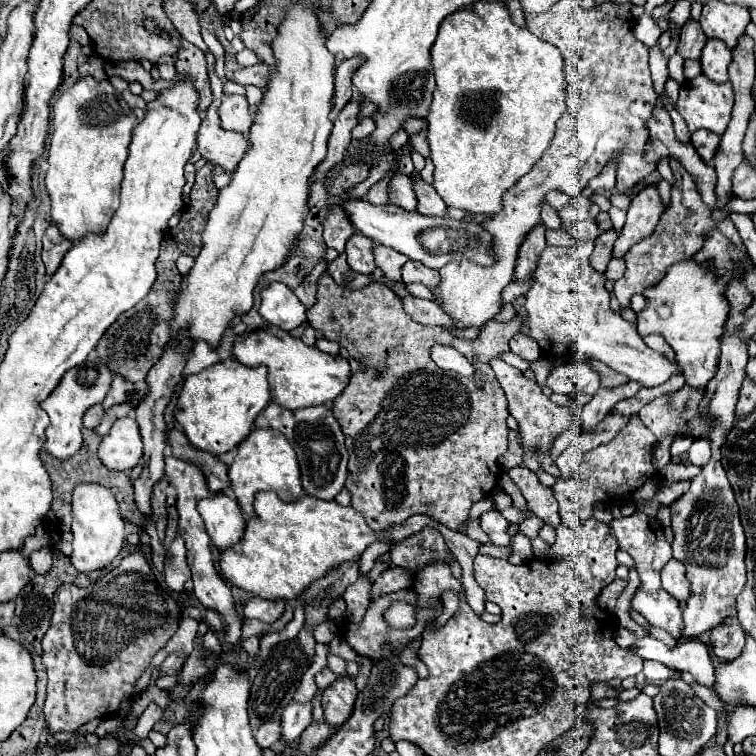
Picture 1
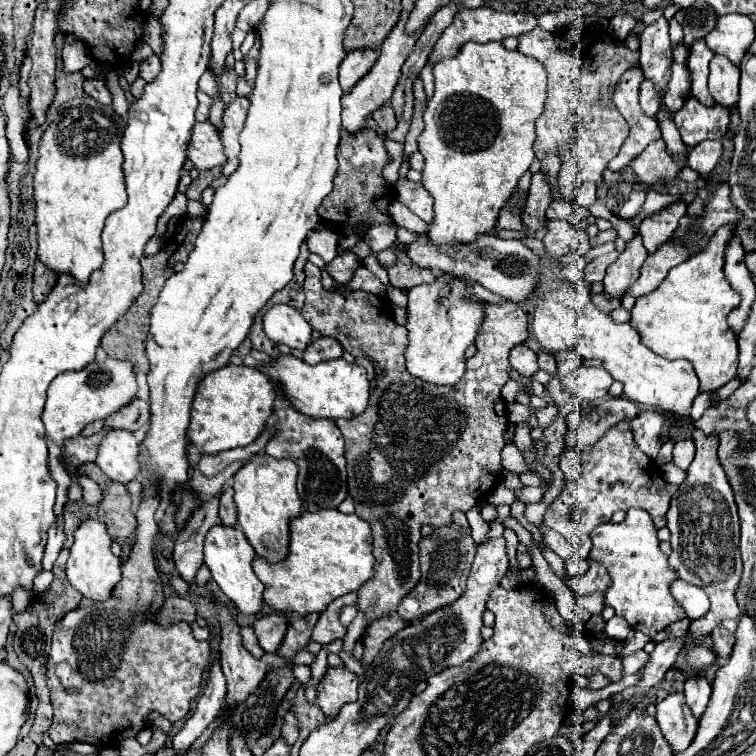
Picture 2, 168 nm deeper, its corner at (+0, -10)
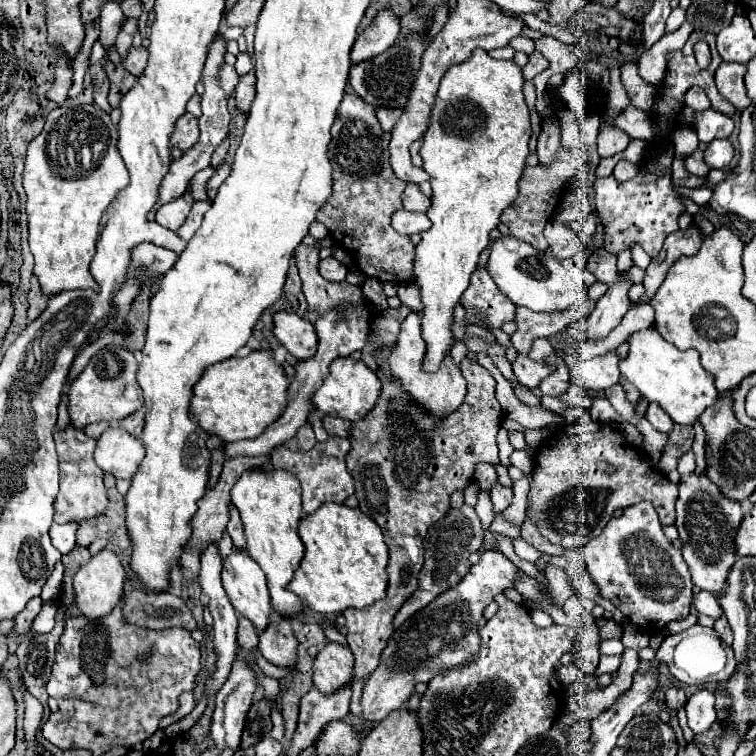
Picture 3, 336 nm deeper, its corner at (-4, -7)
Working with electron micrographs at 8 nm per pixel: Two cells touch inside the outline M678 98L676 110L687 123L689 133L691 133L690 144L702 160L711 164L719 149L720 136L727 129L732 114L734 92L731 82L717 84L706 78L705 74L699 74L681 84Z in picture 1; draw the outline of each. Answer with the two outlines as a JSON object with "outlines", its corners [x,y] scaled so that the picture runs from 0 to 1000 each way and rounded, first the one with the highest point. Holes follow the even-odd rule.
{"outlines":[[[[925,98],[901,111],[897,130],[894,146],[906,157],[911,176],[931,171],[956,179],[971,139],[967,108],[948,111]]],[[[925,171],[914,176],[913,190],[929,212],[940,217],[951,197],[952,180],[939,172]]]]}

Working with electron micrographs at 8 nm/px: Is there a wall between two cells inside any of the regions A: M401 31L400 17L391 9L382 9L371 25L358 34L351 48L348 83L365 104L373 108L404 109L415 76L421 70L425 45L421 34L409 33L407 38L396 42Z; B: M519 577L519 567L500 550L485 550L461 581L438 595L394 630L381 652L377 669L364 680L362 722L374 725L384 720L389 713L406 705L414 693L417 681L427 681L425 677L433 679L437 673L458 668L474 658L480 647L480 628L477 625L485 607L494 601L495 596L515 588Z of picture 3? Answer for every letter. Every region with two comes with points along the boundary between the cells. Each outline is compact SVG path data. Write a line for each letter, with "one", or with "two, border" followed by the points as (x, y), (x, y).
A: two, border (395, 41), (391, 46), (370, 58), (352, 63)
B: one

